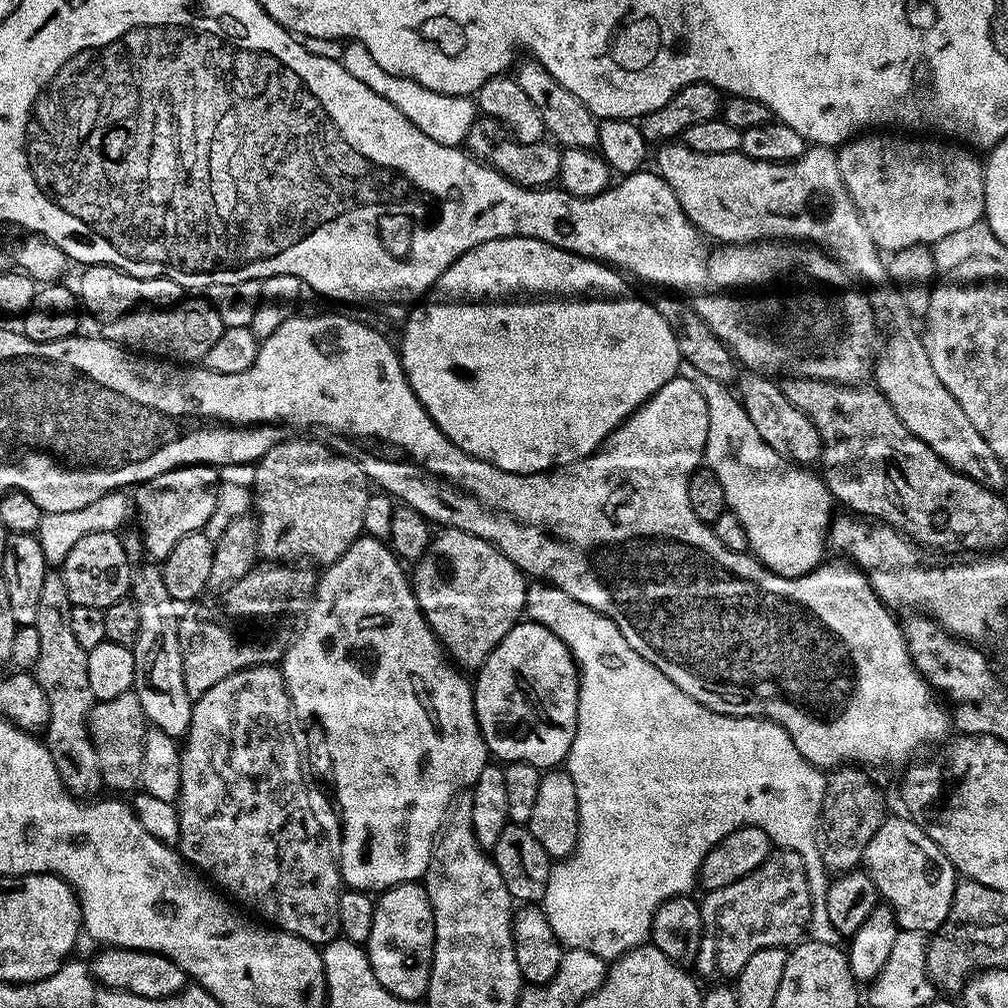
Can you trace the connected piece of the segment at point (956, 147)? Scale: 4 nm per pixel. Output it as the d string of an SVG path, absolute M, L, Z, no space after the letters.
M860 134L839 145L836 152L838 170L842 170L842 182L850 194L850 198L854 202L858 214L862 218L866 230L870 230L870 238L876 243L876 247L885 253L891 254L902 250L903 247L914 246L915 244L933 246L940 239L945 238L946 234L957 233L958 230L965 229L968 226L973 226L974 223L980 222L984 216L984 164L981 157L979 160L976 157L979 155L975 151L969 150L967 147L961 146L956 142L945 142L940 138L909 138L904 134L896 135L900 136L880 137L880 134Z

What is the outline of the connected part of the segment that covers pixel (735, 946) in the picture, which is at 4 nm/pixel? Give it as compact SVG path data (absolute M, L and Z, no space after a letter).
M776 850L753 872L747 873L746 878L738 878L738 882L730 882L730 886L713 892L704 892L704 900L699 901L702 938L694 965L695 975L712 980L708 982L734 978L758 950L787 949L795 945L805 935L804 927L812 916L812 888L806 878L804 857Z

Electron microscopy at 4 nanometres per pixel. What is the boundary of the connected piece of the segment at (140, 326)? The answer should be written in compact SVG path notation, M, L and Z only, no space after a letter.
M188 298L171 306L141 306L132 309L131 312L123 312L121 316L105 319L103 324L103 339L109 340L111 344L116 344L119 348L133 354L143 354L165 362L175 362L180 366L192 366L203 361L204 356L210 354L210 346L214 346L214 342L222 338L225 329L222 318L218 318L218 310L204 298L201 300Z

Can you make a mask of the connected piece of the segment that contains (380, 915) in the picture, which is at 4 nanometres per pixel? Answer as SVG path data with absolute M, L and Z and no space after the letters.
M409 882L383 889L376 900L374 927L366 945L374 978L398 998L420 1000L428 991L433 946L434 914L423 883Z

